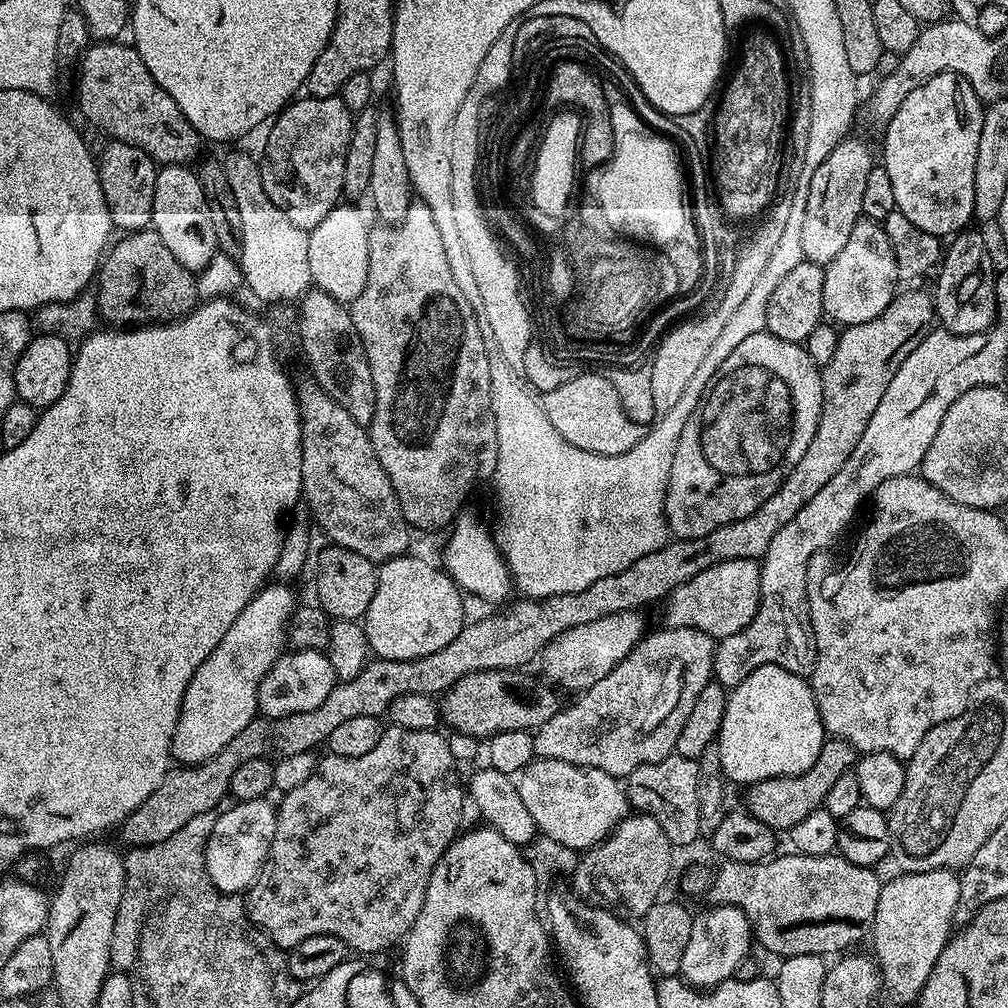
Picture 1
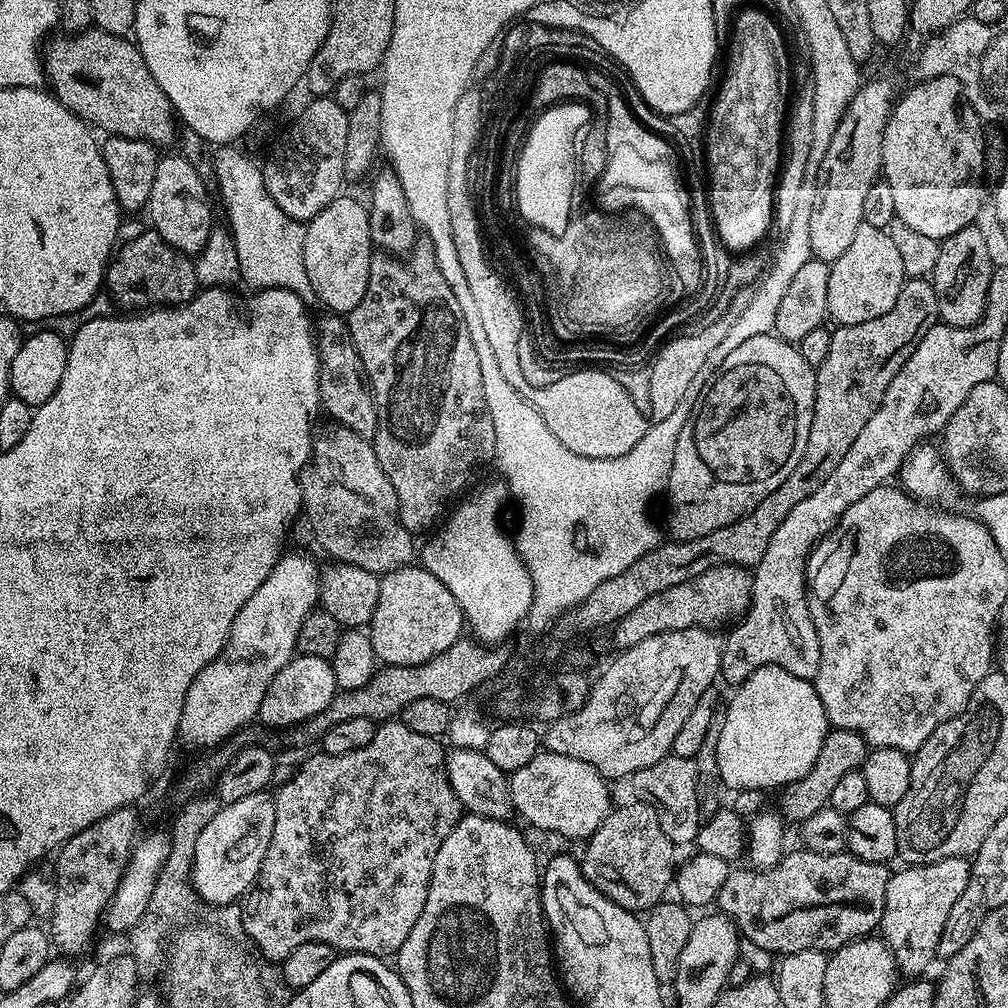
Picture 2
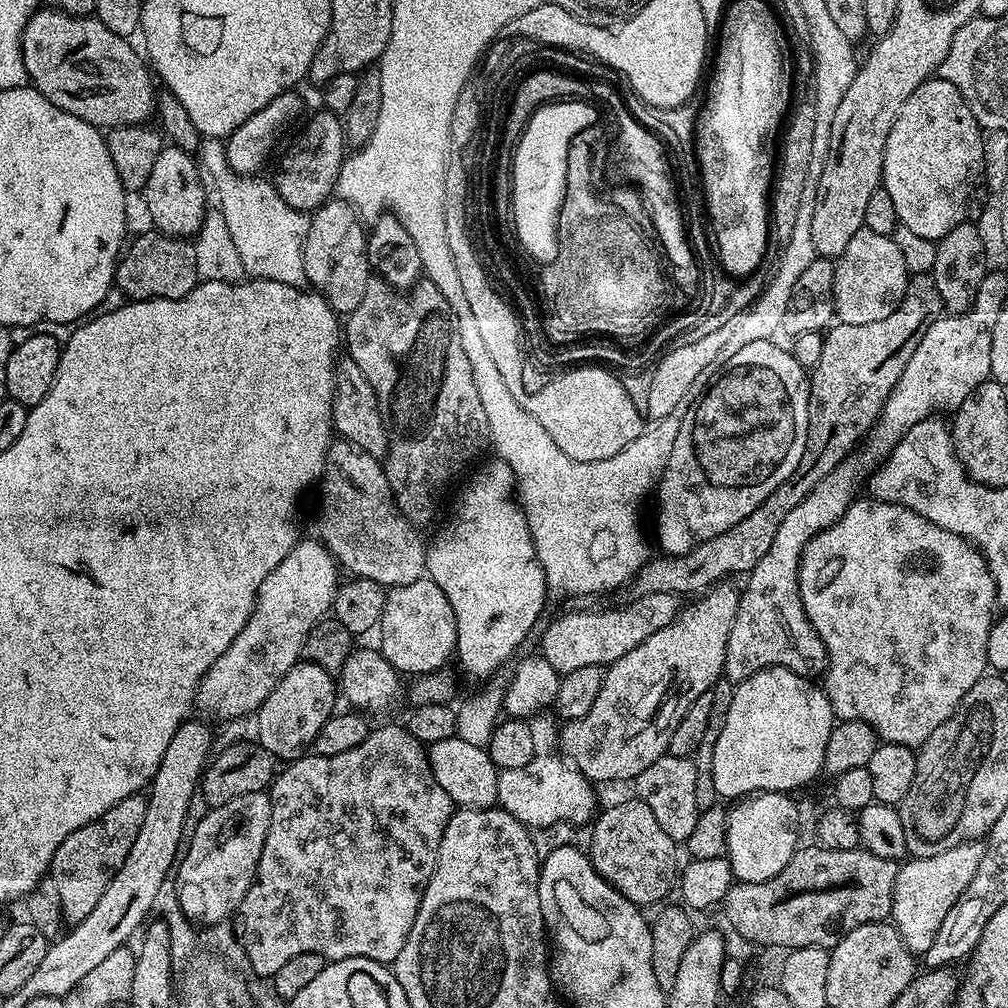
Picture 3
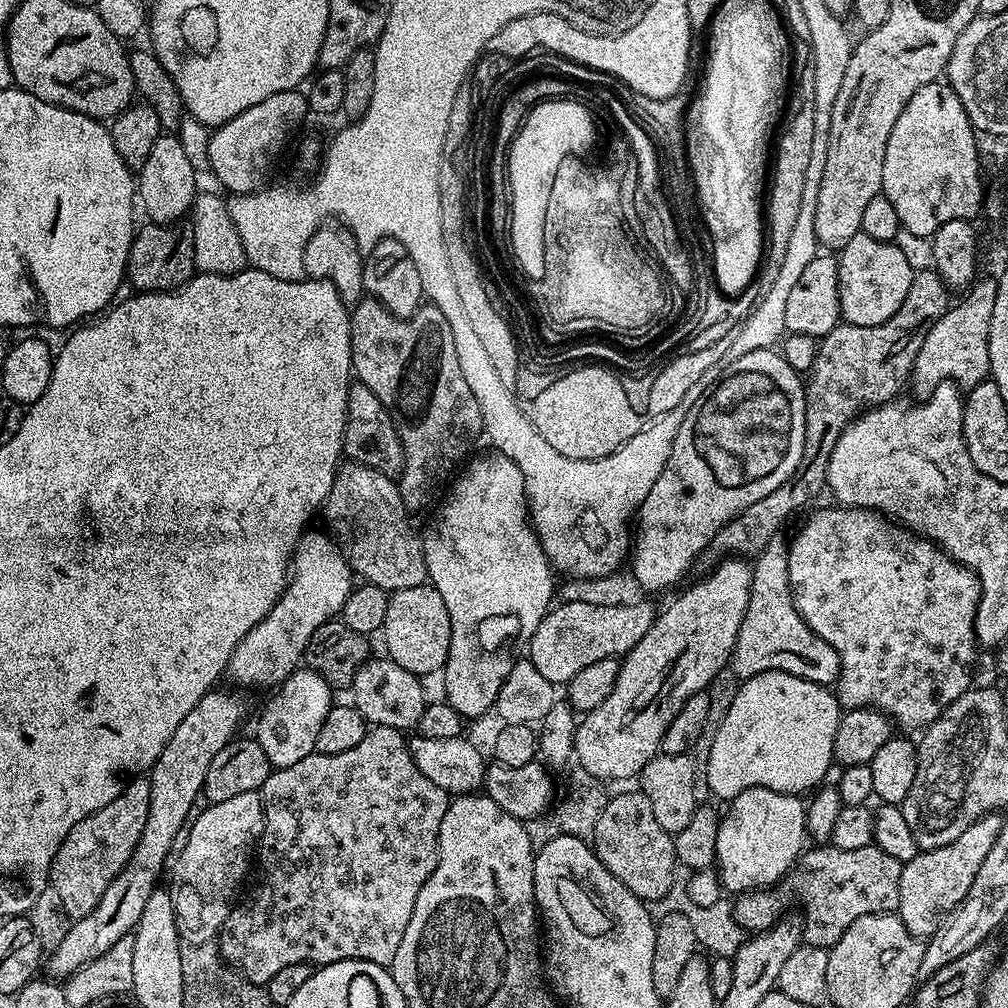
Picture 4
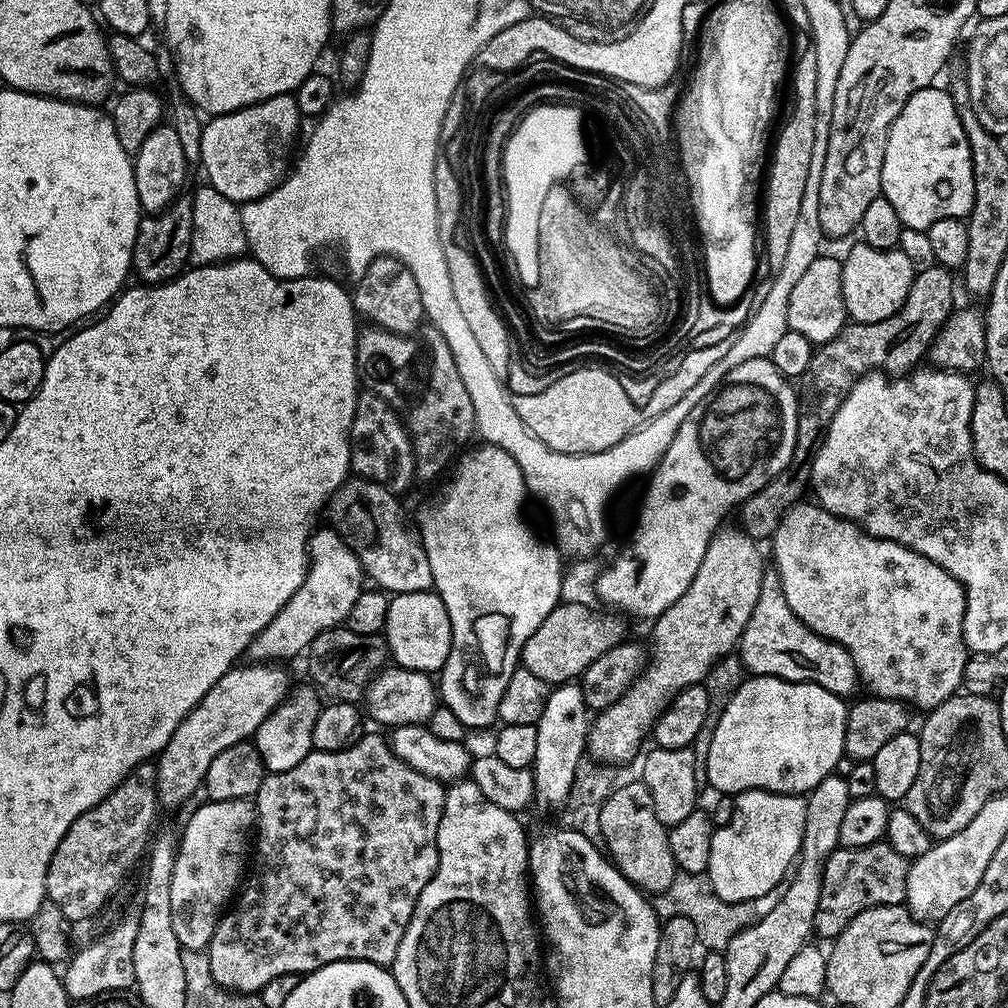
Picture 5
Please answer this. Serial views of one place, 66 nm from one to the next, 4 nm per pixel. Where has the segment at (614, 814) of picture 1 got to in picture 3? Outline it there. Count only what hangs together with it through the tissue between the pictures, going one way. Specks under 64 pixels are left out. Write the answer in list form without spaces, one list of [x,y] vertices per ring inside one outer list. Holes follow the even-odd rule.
[[[537,754],[530,762],[526,762],[526,766],[518,766],[518,770],[499,769],[499,807],[518,818],[518,822],[522,822],[529,830],[548,828],[551,824],[562,823],[563,820],[569,820],[572,824],[587,825],[593,819],[593,785],[567,759],[556,756]]]

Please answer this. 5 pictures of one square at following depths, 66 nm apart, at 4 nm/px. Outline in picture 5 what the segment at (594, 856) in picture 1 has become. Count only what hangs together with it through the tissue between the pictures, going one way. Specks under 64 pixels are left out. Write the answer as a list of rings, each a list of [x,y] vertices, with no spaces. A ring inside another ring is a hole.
[[[636,778],[621,788],[620,785],[613,787],[600,807],[600,840],[607,855],[616,869],[645,894],[664,892],[677,876],[668,834],[669,829],[654,814],[654,798],[650,798],[643,779]]]

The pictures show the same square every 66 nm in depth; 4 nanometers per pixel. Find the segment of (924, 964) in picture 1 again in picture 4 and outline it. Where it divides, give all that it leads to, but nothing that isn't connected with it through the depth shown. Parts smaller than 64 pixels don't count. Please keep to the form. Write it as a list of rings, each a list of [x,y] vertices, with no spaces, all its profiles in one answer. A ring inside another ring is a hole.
[[[999,815],[983,816],[965,832],[958,834],[954,842],[941,848],[917,851],[916,857],[904,864],[896,912],[910,934],[930,938],[936,933],[941,922],[964,901],[970,886],[974,886],[978,866],[982,866],[986,854],[990,854],[990,846],[994,846],[994,838],[998,838],[1001,830]]]

